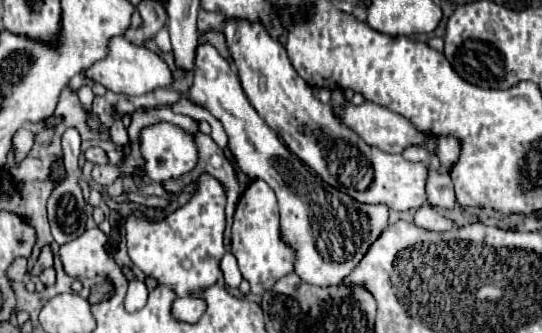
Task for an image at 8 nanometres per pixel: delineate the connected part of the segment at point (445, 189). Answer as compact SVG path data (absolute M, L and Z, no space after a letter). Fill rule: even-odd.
M429 169L427 197L433 207L453 209L455 207L455 193L453 193L453 185L451 185L449 175L439 175L433 169Z

